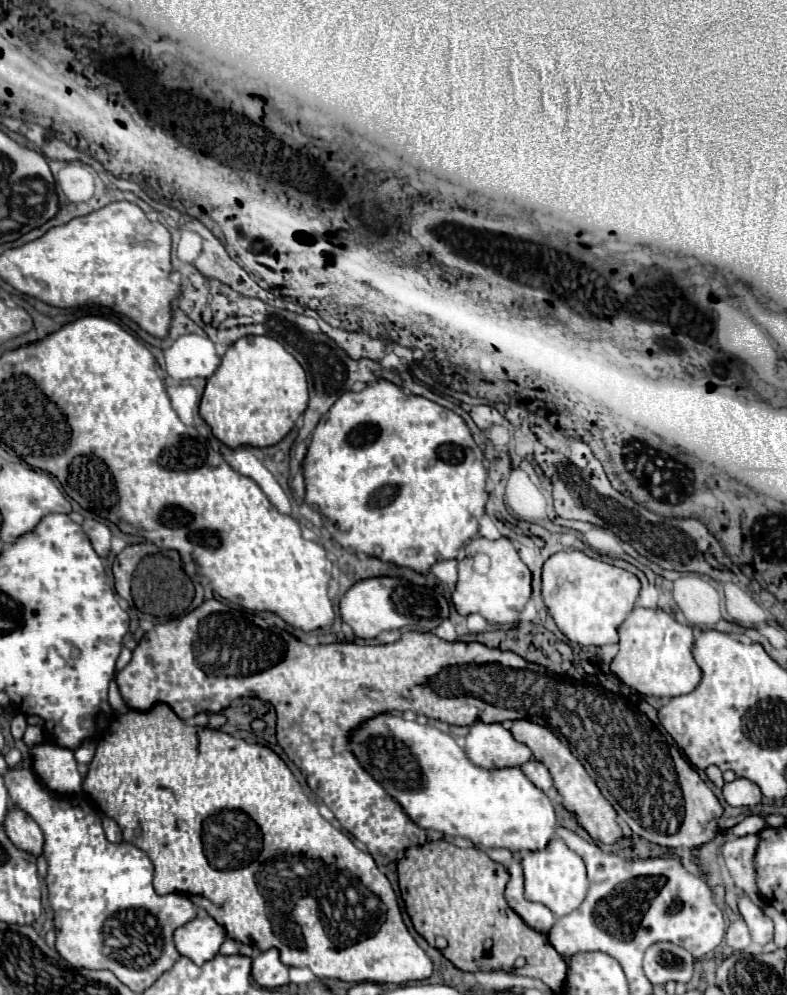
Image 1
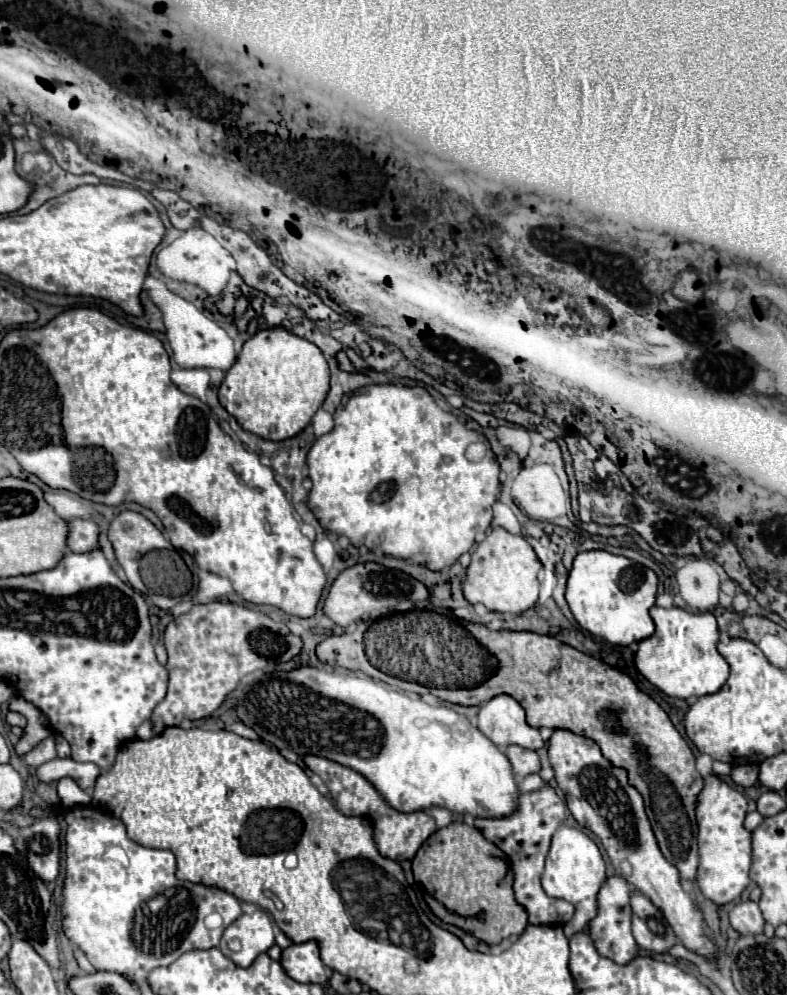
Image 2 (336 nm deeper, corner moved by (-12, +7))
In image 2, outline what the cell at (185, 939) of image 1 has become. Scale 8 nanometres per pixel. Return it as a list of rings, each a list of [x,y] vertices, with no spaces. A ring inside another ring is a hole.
[[[258,908],[252,916],[242,914],[236,922],[232,922],[220,940],[220,950],[226,954],[234,964],[248,968],[260,954],[268,952],[276,944],[274,940],[274,922],[272,916]],[[236,940],[238,944],[230,944]]]

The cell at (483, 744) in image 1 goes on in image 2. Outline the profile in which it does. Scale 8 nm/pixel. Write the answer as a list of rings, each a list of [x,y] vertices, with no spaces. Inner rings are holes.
[[[500,694],[480,706],[478,730],[498,748],[518,744],[528,750],[540,750],[544,746],[540,732],[526,724],[524,708],[508,694]]]

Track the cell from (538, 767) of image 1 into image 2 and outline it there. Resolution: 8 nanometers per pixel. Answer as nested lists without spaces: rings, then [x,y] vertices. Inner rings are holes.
[[[510,744],[510,746],[506,746],[506,758],[510,760],[512,772],[518,778],[524,778],[524,776],[540,770],[540,758],[534,750],[526,750],[522,746]]]

